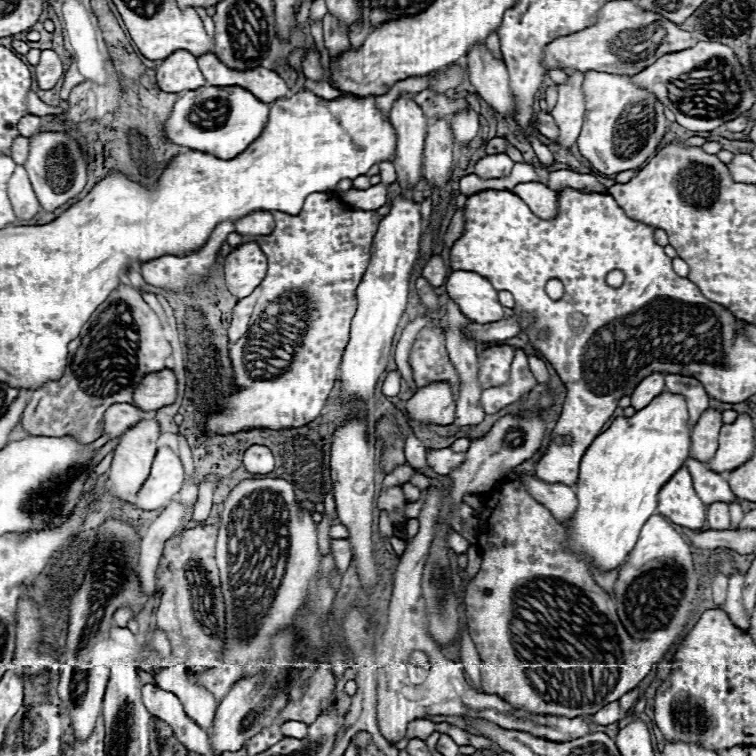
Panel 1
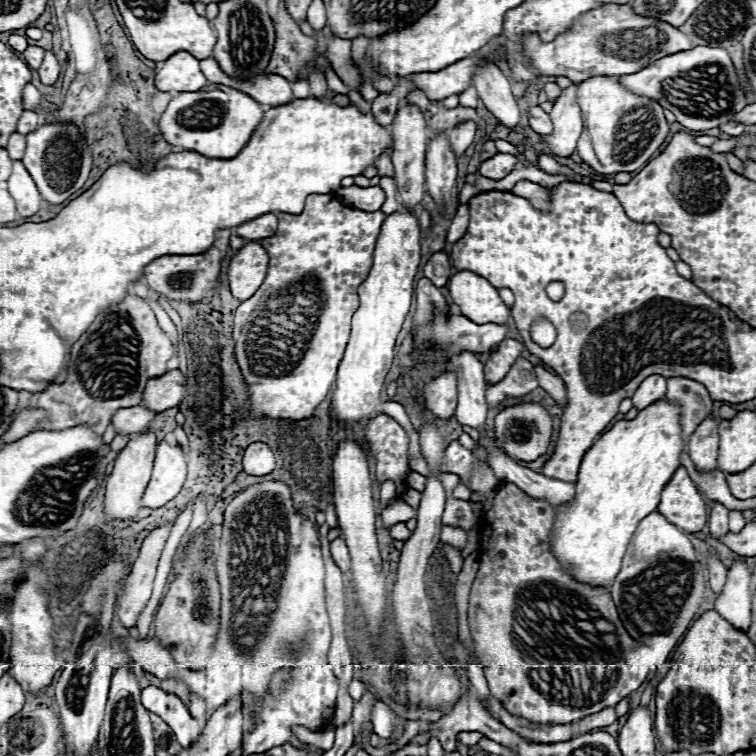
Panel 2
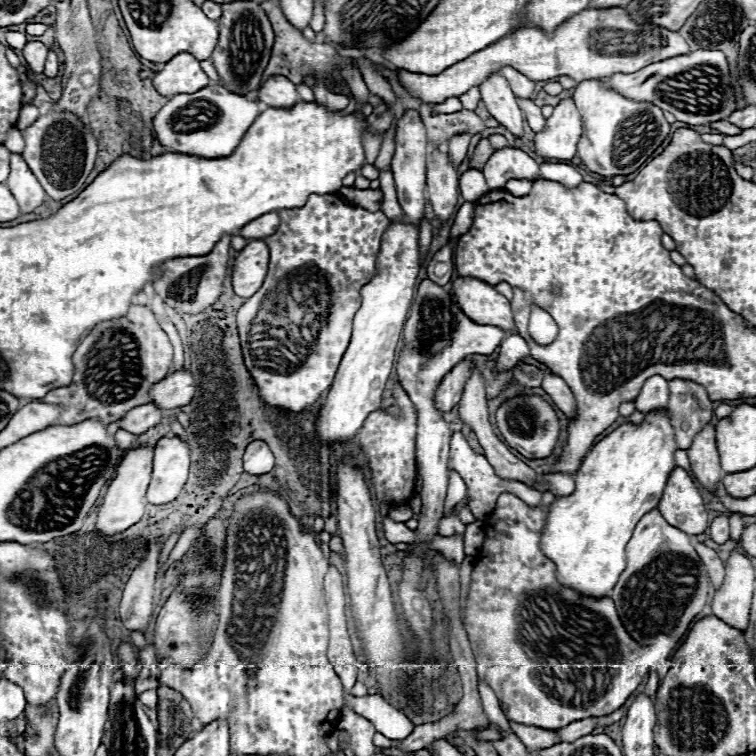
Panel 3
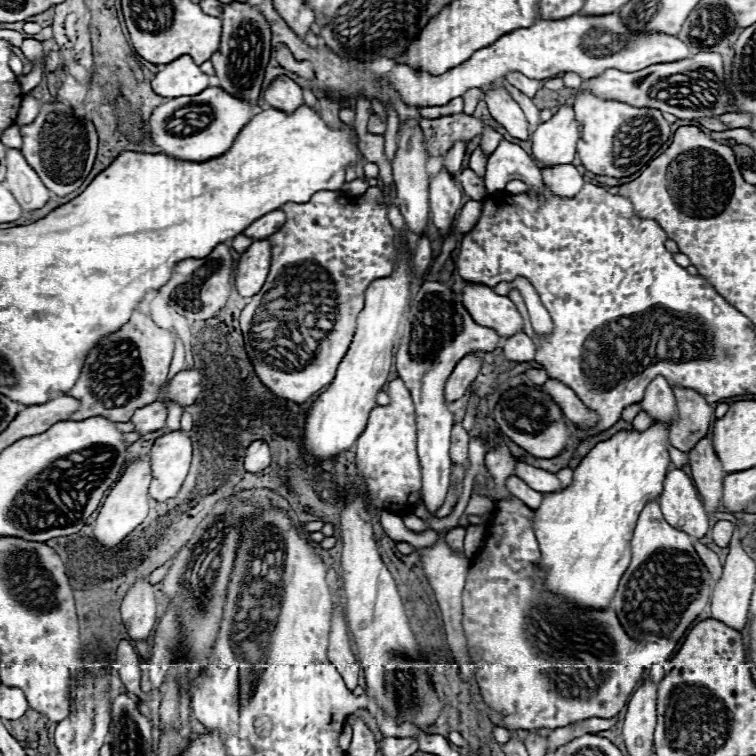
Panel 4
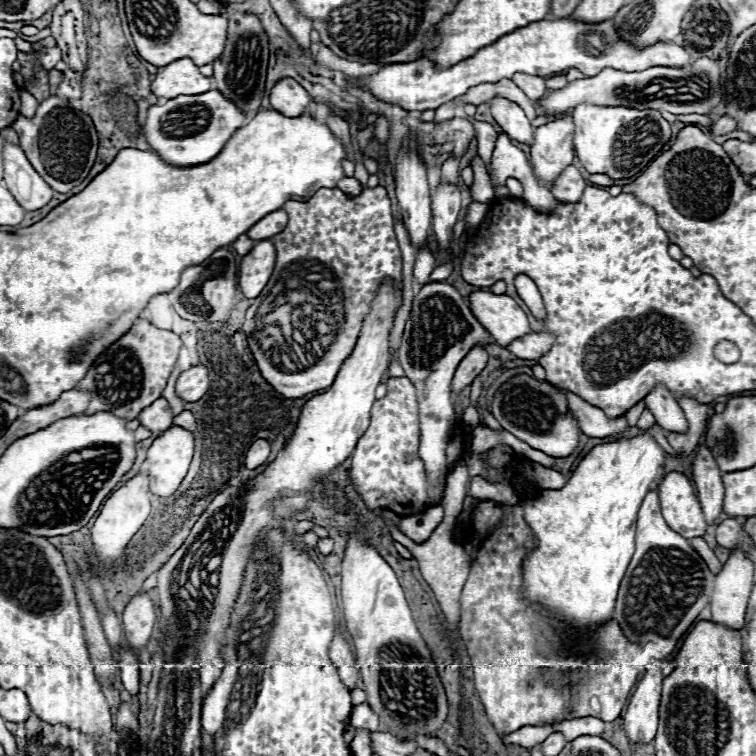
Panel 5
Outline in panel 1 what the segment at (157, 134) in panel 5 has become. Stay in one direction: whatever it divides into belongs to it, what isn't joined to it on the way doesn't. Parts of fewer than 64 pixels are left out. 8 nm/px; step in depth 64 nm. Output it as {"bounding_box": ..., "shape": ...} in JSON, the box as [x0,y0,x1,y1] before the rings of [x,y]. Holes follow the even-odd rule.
{"bounding_box":[166,86,270,160],"shape":[[[202,86],[200,90],[190,90],[188,94],[182,94],[174,102],[174,108],[166,120],[166,136],[172,144],[186,146],[190,150],[198,150],[198,152],[212,154],[216,158],[230,160],[230,158],[238,156],[240,152],[244,152],[260,136],[260,132],[264,130],[266,120],[268,120],[268,110],[270,110],[268,104],[260,102],[254,94],[250,94],[244,88],[238,88],[238,86]]]}

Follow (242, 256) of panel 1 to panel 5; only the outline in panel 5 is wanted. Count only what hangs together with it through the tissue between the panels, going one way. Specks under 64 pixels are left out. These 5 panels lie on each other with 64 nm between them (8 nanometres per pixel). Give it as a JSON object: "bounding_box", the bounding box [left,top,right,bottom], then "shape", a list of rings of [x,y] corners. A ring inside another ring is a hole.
{"bounding_box":[240,240,276,298],"shape":[[[270,240],[258,242],[240,262],[240,288],[246,298],[256,298],[268,278],[272,276],[276,264],[276,246]]]}

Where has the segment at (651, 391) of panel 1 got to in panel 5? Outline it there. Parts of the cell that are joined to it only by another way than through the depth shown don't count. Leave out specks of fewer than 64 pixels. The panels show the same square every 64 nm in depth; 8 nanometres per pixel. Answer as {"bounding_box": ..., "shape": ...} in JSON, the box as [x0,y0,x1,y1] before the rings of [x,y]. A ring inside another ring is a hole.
{"bounding_box":[646,386,688,432],"shape":[[[656,386],[646,398],[646,406],[656,416],[656,422],[668,430],[668,432],[680,432],[688,430],[688,422],[684,418],[684,412],[680,410],[680,404],[672,398],[672,394],[664,386]]]}

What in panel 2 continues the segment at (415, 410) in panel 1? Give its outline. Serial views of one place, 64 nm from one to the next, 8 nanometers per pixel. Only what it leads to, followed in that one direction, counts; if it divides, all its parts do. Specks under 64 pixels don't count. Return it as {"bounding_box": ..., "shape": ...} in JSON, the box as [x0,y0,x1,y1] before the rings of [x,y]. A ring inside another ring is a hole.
{"bounding_box":[424,372,458,418],"shape":[[[444,372],[434,382],[424,388],[424,404],[426,410],[436,418],[450,418],[456,410],[458,398],[458,378],[456,372]]]}

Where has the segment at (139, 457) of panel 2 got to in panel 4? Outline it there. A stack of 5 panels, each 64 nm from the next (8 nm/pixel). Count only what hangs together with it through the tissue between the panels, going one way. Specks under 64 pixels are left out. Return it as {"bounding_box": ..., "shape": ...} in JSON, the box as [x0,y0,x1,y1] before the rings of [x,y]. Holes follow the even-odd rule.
{"bounding_box":[94,456,150,550],"shape":[[[148,456],[138,460],[138,462],[132,462],[124,468],[124,474],[122,478],[112,486],[110,494],[106,496],[100,512],[98,512],[98,518],[94,522],[94,540],[104,546],[106,550],[114,550],[136,526],[140,526],[144,522],[144,518],[148,516],[148,502],[150,502],[150,496],[148,496],[148,486],[150,486],[150,464],[148,464]]]}

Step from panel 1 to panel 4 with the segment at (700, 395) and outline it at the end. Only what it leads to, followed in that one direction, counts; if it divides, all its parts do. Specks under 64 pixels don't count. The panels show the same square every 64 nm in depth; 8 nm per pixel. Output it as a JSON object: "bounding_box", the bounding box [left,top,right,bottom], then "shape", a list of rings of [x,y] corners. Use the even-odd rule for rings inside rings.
{"bounding_box":[668,388,712,452],"shape":[[[674,388],[674,396],[680,418],[670,426],[668,438],[674,448],[690,452],[692,446],[696,446],[696,442],[708,432],[712,420],[712,406],[690,388]]]}

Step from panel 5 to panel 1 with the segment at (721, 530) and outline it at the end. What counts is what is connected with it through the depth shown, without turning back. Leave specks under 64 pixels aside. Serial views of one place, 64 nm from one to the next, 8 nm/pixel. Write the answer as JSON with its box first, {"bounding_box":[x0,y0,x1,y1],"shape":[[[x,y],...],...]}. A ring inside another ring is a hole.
{"bounding_box":[708,502,730,530],"shape":[[[712,502],[708,506],[708,524],[712,530],[728,530],[730,528],[730,514],[728,504],[724,502]]]}

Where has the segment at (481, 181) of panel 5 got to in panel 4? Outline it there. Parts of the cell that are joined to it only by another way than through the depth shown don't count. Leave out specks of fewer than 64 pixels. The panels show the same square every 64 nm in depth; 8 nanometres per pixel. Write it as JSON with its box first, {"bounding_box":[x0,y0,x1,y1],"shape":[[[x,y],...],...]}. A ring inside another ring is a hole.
{"bounding_box":[470,148,486,178],"shape":[[[476,148],[476,150],[472,152],[472,156],[470,156],[470,168],[482,178],[482,176],[484,176],[484,166],[486,166],[486,156],[482,154],[480,148]]]}

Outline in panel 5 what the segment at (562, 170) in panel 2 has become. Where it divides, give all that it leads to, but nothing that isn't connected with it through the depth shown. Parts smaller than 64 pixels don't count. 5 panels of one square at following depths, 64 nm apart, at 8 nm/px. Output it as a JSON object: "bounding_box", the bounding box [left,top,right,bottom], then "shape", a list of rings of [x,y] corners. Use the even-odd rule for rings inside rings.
{"bounding_box":[552,166,584,202],"shape":[[[568,166],[556,180],[552,194],[562,202],[580,202],[580,194],[584,192],[584,178],[576,166]]]}

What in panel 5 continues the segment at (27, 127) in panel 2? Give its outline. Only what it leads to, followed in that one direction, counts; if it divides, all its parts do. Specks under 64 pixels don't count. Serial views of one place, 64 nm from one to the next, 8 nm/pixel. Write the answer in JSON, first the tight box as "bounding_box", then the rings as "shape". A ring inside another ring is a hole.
{"bounding_box":[20,88,38,118],"shape":[[[24,88],[20,90],[20,100],[22,100],[20,114],[22,114],[22,116],[26,116],[26,118],[30,118],[30,116],[36,112],[36,108],[38,108],[38,100],[36,100],[30,92],[26,92]]]}

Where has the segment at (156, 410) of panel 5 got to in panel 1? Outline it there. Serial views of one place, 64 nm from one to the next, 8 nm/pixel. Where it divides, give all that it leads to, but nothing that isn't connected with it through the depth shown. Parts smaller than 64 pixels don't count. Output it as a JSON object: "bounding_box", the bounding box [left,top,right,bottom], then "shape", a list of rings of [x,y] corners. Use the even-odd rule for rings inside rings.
{"bounding_box":[104,404,148,438],"shape":[[[132,404],[110,406],[104,414],[104,434],[110,434],[110,438],[118,438],[124,434],[124,430],[130,430],[144,418],[148,418],[148,414],[144,414],[144,410],[136,410],[136,406]]]}

